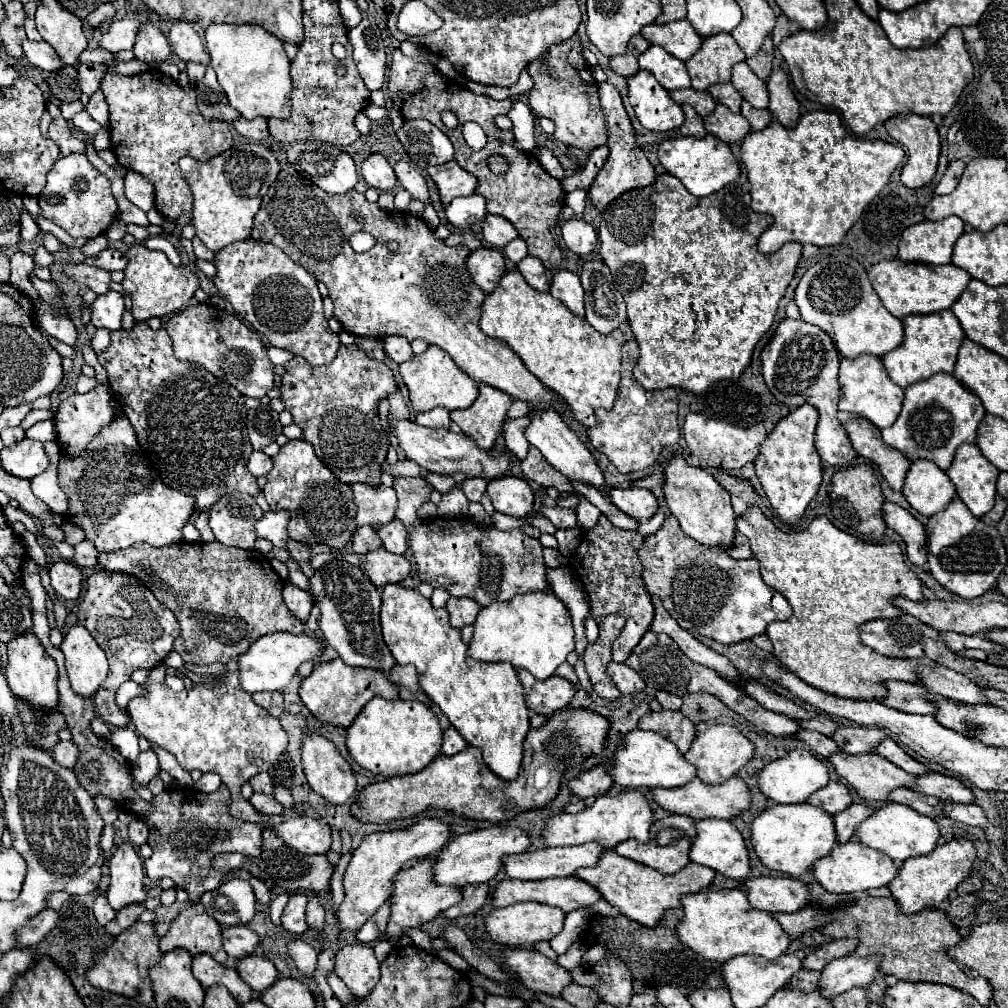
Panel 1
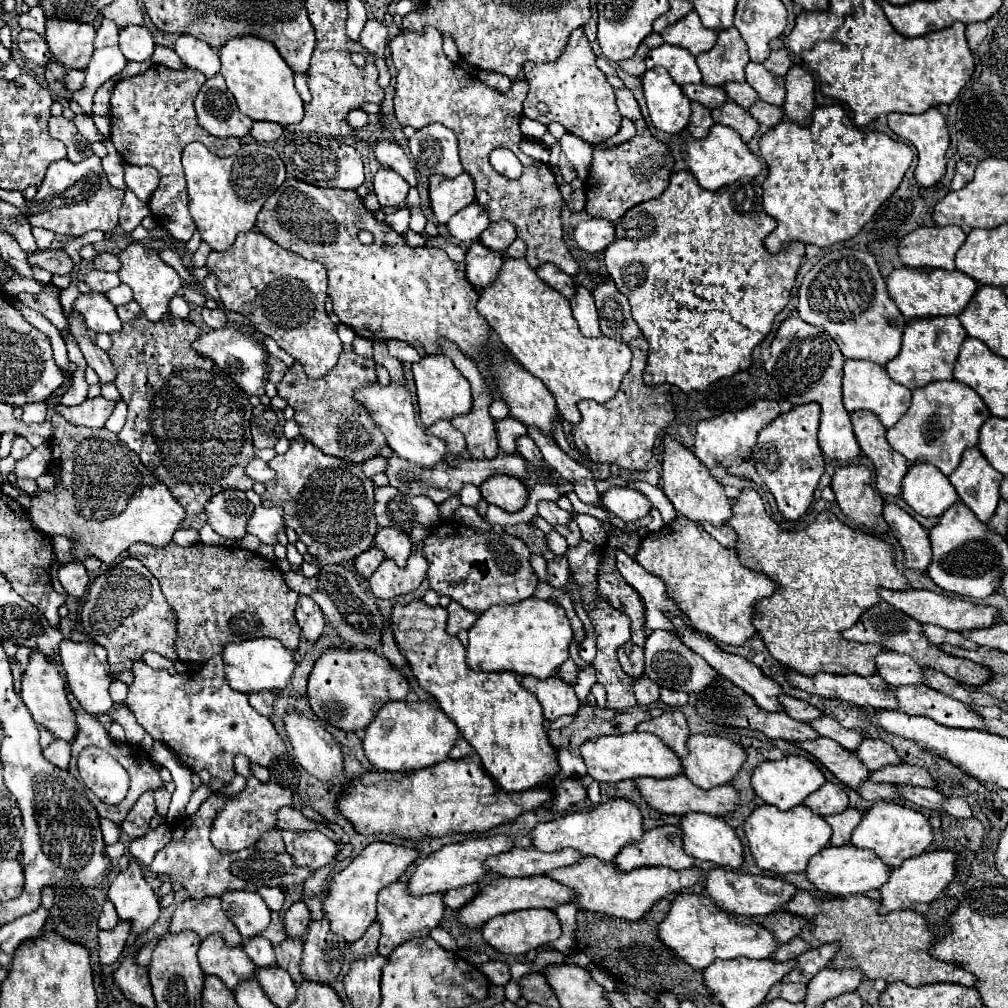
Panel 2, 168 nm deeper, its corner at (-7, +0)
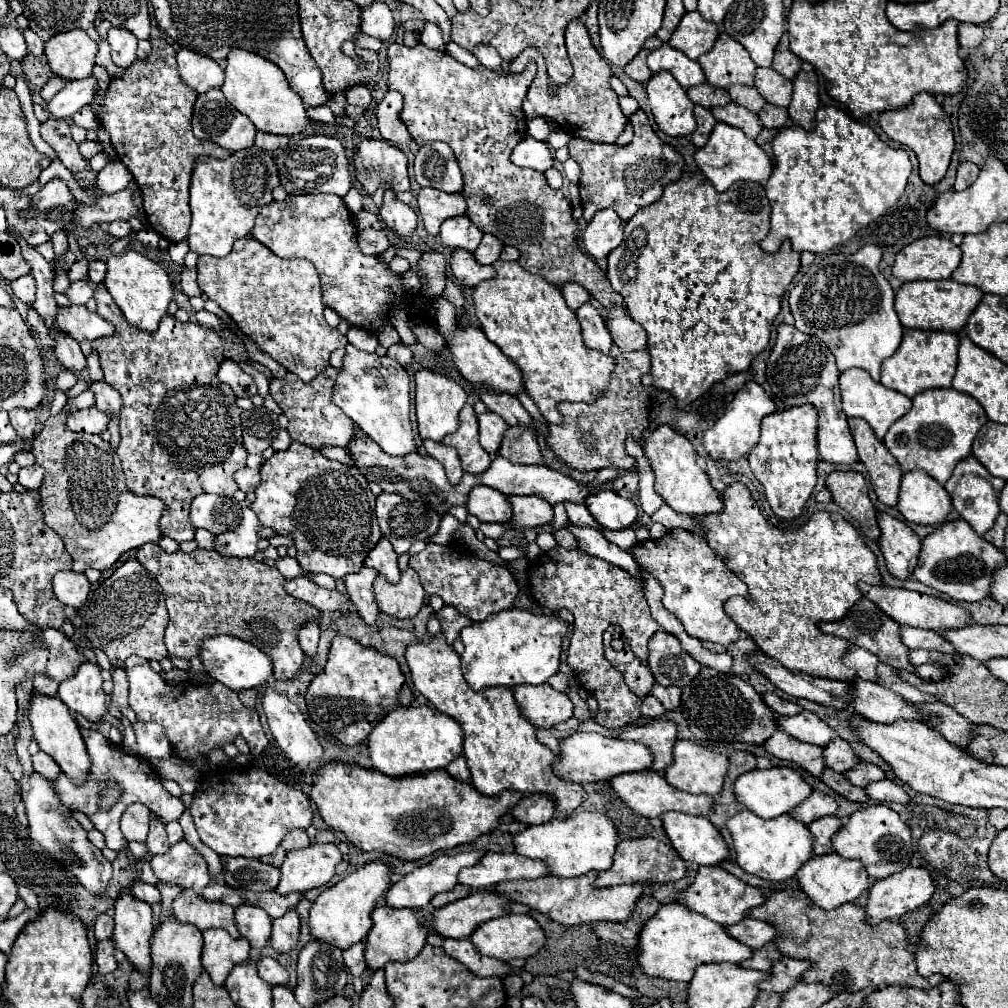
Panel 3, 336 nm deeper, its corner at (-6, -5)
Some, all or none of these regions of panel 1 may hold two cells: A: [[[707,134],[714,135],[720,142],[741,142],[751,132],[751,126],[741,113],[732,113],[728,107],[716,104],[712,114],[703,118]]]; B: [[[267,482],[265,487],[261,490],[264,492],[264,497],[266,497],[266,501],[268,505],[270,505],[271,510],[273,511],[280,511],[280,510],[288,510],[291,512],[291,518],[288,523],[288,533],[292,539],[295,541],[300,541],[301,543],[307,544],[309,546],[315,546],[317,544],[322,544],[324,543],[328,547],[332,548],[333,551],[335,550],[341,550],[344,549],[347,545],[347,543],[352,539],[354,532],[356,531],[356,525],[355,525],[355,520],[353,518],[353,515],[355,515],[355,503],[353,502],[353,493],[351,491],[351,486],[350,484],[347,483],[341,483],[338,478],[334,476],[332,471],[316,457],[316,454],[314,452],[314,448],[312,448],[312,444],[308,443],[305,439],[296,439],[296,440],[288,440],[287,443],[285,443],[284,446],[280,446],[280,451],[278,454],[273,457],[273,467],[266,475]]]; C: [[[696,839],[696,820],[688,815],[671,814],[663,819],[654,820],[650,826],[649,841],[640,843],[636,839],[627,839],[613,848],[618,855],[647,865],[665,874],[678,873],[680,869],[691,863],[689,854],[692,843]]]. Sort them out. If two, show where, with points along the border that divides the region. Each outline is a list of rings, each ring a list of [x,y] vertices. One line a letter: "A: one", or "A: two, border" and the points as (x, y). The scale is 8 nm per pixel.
A: one
B: one
C: one

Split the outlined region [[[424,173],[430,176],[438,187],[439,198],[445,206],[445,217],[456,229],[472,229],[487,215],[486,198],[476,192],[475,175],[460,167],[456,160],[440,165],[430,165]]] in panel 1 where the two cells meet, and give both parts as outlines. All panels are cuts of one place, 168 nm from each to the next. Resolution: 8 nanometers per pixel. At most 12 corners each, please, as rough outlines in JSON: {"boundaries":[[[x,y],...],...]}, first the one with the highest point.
{"boundaries":[[[456,160],[430,165],[443,206],[476,192],[476,176]],[[455,197],[445,209],[453,227],[472,229],[487,215],[486,198]]]}

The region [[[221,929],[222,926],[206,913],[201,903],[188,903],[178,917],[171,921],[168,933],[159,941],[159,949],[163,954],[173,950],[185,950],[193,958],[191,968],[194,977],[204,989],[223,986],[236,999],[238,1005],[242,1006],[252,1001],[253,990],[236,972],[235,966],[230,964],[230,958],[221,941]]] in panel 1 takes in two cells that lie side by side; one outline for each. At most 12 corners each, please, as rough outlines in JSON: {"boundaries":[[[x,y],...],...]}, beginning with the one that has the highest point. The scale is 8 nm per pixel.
{"boundaries":[[[188,903],[159,941],[163,954],[185,950],[227,966],[222,926]],[[210,955],[193,958],[194,977],[204,989],[223,986],[240,1006],[253,990],[233,964]]]}

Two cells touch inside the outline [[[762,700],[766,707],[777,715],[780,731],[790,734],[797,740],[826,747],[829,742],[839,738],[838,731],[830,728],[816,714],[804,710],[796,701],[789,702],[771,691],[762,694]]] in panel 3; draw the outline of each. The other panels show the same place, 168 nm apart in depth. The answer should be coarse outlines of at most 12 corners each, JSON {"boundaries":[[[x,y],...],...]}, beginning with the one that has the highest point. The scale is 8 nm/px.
{"boundaries":[[[771,691],[762,694],[777,717],[796,716],[804,708]],[[807,710],[780,716],[780,731],[802,742],[826,747],[839,738]]]}

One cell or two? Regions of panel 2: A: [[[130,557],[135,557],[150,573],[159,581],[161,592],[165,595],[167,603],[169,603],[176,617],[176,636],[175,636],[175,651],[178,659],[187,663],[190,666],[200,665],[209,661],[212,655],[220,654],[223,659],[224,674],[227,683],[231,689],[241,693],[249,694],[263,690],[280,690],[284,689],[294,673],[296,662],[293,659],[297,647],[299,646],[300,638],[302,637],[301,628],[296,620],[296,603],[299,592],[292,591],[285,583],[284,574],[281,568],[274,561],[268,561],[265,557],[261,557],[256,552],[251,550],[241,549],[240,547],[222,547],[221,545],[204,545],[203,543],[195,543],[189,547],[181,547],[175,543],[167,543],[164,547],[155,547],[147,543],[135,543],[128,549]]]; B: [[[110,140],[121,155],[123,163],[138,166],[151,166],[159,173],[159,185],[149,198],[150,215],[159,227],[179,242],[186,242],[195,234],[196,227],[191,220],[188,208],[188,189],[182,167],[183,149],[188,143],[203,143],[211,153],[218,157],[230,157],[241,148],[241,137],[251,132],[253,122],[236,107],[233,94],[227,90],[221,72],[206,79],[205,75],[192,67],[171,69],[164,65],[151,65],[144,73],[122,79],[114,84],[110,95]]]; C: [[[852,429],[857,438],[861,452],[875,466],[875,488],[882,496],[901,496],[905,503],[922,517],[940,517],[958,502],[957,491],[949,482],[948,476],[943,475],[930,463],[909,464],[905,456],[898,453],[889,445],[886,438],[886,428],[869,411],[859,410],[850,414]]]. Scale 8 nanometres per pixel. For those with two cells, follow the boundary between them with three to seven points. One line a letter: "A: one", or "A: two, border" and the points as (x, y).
A: two, border (295, 651), (286, 648), (276, 638), (267, 636), (229, 642), (220, 651), (220, 654)
B: two, border (207, 79), (194, 96), (193, 107), (196, 122), (215, 137), (235, 137), (238, 140)
C: two, border (910, 464), (901, 479), (900, 495)

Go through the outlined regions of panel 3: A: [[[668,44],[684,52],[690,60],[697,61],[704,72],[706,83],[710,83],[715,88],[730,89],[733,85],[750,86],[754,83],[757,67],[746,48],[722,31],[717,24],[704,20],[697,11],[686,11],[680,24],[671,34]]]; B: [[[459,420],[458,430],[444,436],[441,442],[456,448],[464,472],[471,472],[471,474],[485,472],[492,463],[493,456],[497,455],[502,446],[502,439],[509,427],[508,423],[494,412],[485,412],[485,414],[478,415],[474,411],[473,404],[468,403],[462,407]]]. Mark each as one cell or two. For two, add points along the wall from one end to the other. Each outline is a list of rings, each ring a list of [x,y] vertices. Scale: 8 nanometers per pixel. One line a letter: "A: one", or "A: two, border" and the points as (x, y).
A: two, border (721, 29), (713, 46), (703, 53), (697, 61)
B: two, border (479, 415), (477, 417), (478, 442), (492, 456)

